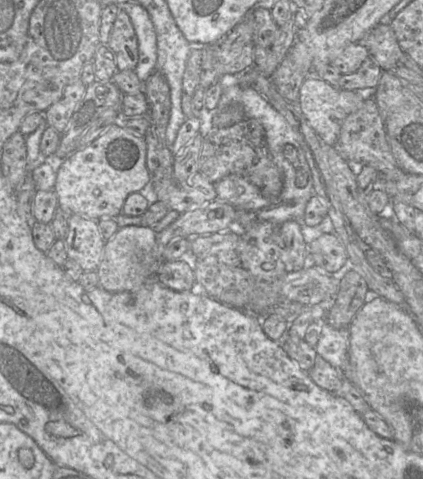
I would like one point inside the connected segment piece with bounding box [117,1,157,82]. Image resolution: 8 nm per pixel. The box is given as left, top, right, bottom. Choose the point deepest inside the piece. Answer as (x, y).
(147, 45)

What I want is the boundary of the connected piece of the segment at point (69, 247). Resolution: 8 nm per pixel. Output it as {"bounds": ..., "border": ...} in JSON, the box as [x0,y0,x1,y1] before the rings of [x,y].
{"bounds":[64,215,106,272],"border":[[[71,215],[64,241],[68,259],[75,261],[84,272],[96,271],[106,243],[96,220]]]}

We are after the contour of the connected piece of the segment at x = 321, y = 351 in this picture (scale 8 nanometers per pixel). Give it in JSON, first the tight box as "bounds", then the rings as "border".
{"bounds":[315,323,349,370],"border":[[[327,323],[323,324],[315,347],[317,356],[335,369],[344,370],[348,359],[349,339],[349,328],[335,329]]]}

